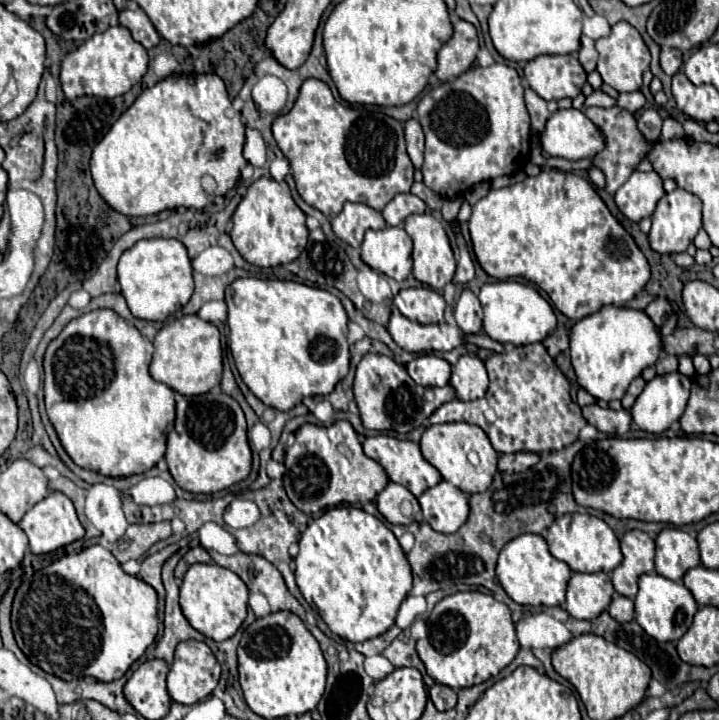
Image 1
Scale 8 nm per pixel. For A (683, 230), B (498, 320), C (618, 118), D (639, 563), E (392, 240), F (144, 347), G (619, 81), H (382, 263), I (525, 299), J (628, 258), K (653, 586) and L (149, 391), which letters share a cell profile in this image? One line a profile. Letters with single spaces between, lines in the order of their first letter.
A
B I
C
D
E H
F L
G
J
K

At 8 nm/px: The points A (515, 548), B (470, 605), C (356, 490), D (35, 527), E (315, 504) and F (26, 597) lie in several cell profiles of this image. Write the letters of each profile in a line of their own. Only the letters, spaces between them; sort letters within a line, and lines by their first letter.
A
B
C E
D
F

